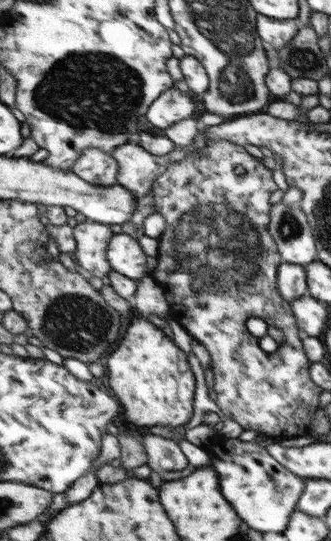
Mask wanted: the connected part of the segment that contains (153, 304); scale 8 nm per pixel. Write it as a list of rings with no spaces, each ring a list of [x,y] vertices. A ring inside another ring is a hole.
[[[151,275],[138,281],[138,289],[132,300],[132,305],[142,316],[158,314],[165,318],[170,310],[165,289]]]

